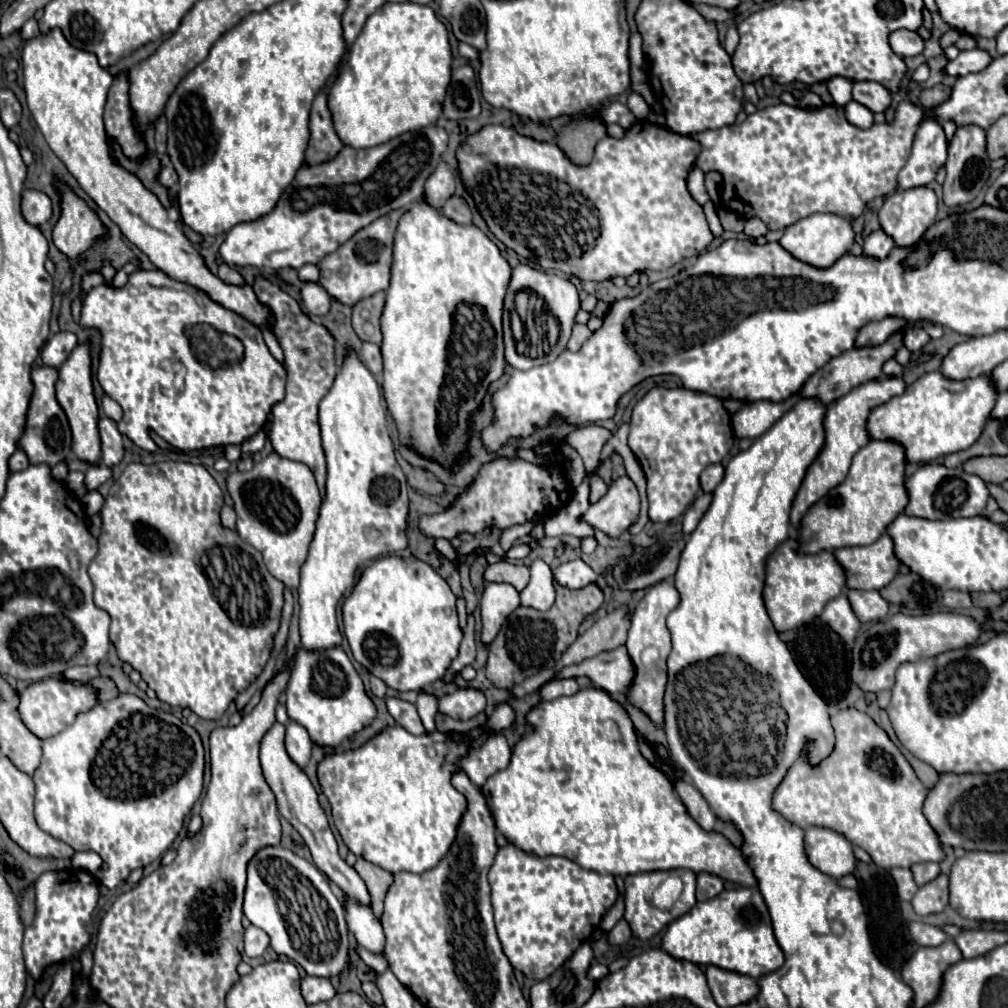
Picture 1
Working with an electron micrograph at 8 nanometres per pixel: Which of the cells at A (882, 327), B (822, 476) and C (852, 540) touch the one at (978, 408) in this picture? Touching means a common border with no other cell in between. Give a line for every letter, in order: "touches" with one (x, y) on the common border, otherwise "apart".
A: apart
B: touches (878, 406)
C: touches (897, 442)

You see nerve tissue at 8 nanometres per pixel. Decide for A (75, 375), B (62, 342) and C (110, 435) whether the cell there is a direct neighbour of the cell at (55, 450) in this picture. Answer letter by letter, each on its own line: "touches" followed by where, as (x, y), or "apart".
A: touches (64, 413)
B: touches (51, 366)
C: apart

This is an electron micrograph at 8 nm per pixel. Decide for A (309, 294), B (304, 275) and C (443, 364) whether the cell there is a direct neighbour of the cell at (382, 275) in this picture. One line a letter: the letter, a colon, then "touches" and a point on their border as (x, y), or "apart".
A: touches (324, 289)
B: touches (318, 272)
C: touches (392, 251)

